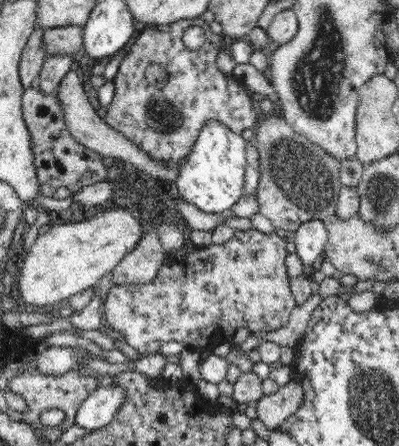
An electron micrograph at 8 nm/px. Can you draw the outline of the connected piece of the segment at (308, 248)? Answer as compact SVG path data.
M311 220L299 227L292 234L296 247L296 254L303 264L305 275L311 277L313 263L321 259L328 240L328 231L321 220Z

